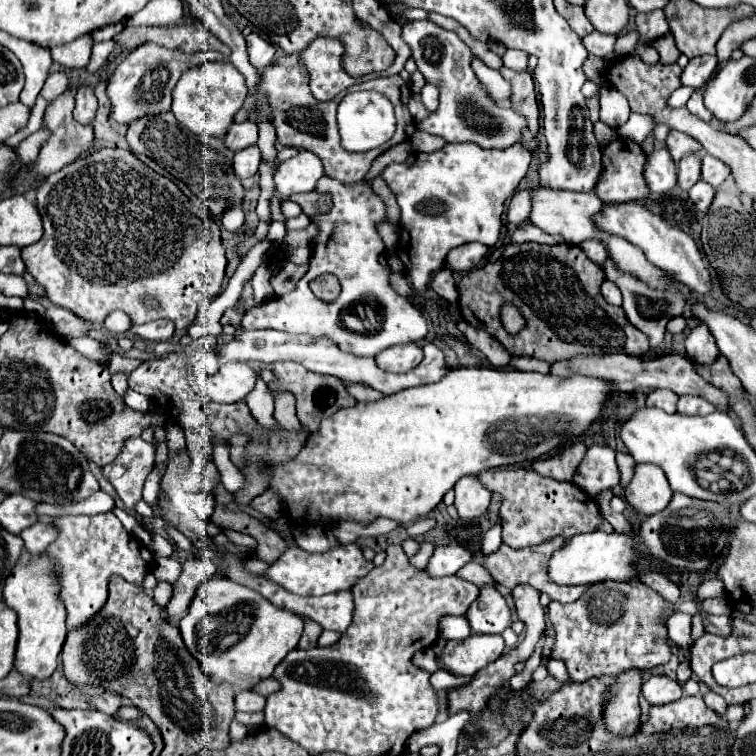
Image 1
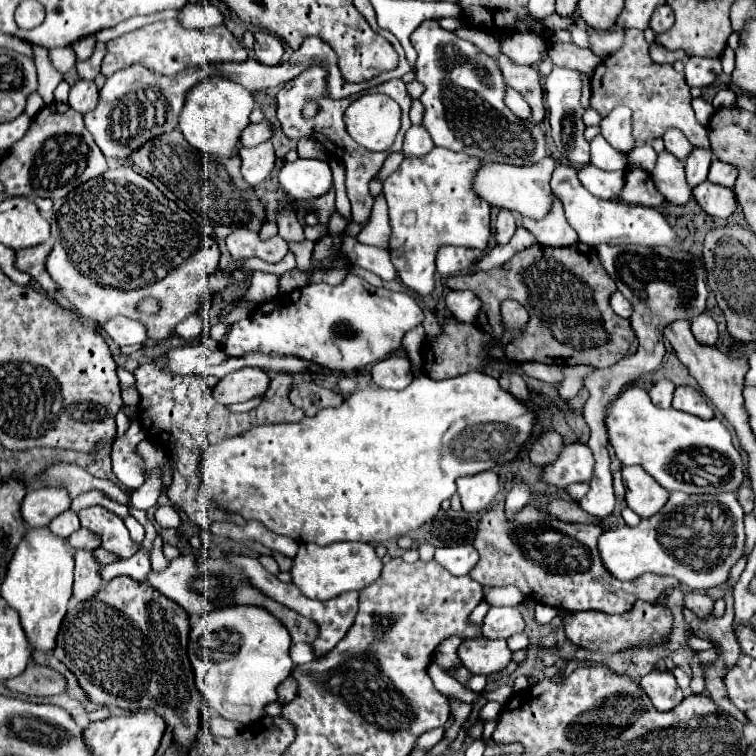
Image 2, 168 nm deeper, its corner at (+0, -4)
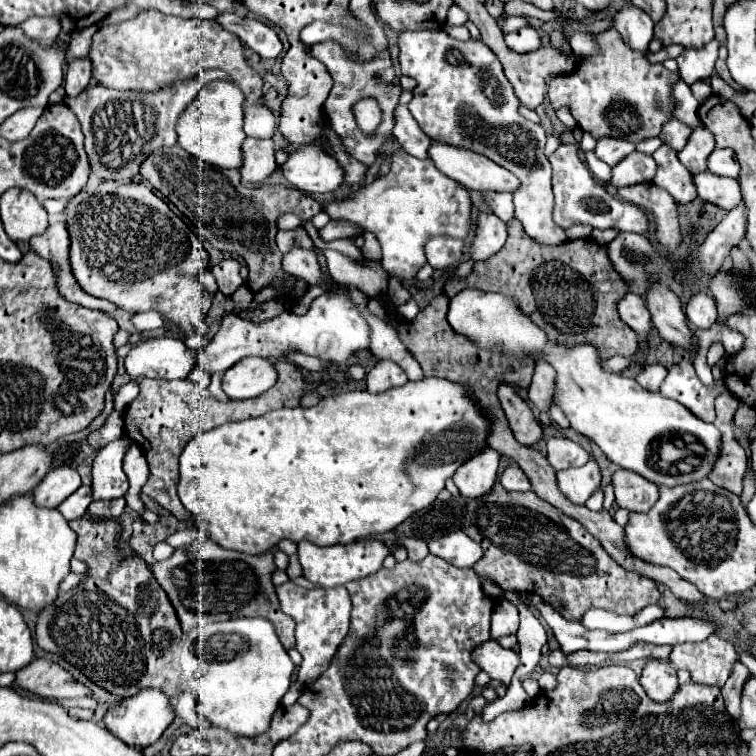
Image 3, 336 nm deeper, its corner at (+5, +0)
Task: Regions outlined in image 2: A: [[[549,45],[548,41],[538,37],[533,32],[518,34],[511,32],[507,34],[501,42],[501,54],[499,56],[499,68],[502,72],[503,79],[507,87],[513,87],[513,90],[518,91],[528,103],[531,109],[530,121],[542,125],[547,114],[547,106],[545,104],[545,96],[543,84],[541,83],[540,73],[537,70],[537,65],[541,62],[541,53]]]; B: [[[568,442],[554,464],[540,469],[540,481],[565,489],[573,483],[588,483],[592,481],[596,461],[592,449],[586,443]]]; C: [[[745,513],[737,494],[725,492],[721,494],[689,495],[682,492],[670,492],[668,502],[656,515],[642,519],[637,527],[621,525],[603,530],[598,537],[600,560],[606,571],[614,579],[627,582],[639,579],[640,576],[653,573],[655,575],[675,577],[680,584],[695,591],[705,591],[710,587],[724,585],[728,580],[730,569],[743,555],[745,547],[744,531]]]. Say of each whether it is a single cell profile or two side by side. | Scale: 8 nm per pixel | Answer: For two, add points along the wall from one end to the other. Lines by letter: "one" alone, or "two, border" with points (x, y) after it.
A: two, border (501, 54), (506, 54), (518, 64), (533, 65), (535, 67)
B: one
C: one

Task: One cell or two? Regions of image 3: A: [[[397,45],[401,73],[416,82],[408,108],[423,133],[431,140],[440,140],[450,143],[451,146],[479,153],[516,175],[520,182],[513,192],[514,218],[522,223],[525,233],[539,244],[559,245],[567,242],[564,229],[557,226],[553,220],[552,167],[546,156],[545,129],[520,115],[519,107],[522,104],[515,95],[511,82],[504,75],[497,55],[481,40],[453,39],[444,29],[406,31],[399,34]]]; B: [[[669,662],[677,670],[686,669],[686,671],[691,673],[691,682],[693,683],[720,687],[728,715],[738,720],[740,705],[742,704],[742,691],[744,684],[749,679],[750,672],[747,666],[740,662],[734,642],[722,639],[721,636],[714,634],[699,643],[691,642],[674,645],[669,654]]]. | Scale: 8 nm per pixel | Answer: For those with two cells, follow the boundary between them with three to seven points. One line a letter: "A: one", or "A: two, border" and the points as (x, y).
A: one
B: two, border (739, 662), (737, 661), (731, 667), (730, 674), (722, 684), (722, 687)

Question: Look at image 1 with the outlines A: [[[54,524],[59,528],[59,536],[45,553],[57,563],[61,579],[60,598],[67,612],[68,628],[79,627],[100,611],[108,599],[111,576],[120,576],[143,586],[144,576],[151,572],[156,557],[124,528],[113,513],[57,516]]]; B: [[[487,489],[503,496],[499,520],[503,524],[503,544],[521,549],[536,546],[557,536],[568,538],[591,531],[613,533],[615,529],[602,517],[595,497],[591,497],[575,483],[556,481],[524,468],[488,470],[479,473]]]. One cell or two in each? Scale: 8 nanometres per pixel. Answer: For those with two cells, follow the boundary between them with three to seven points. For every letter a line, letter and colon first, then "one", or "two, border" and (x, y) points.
A: one
B: one

